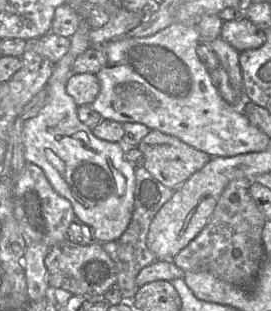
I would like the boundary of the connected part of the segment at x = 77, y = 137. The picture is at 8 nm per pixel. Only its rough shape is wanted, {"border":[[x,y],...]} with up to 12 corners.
{"border":[[79,18],[47,102],[24,123],[24,158],[94,241],[130,223],[135,167],[96,138],[66,92],[90,46]]}

